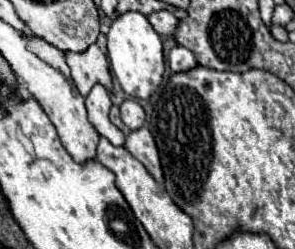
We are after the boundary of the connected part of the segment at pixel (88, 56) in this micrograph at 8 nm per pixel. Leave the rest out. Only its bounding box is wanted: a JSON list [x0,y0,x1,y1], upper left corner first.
[66,45,112,95]

